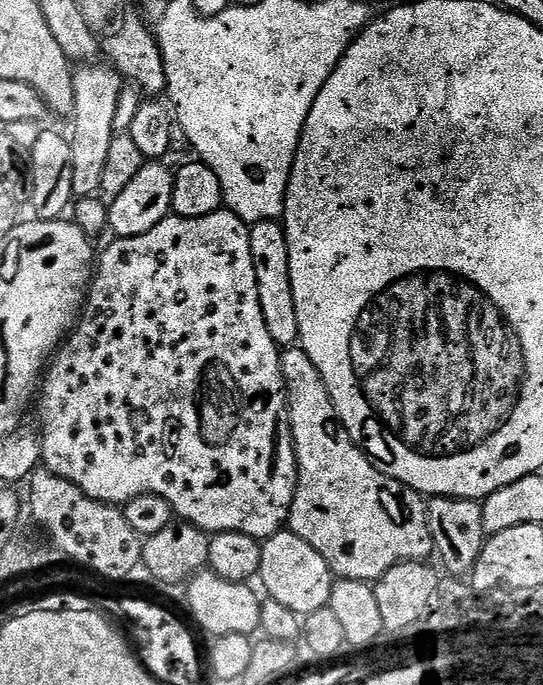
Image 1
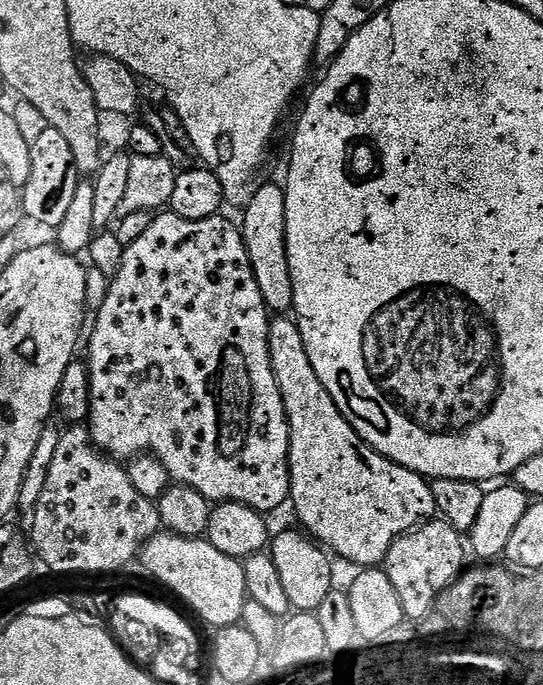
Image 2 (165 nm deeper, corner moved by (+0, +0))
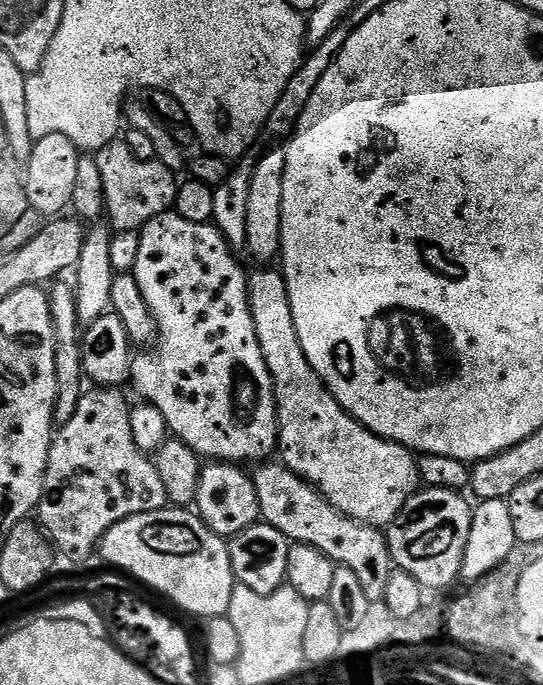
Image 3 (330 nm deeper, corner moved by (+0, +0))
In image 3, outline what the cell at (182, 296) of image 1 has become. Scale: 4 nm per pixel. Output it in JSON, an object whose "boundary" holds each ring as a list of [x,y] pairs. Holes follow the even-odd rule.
{"boundary":[[[169,210],[163,212],[161,216],[155,216],[153,220],[149,222],[149,224],[144,225],[143,228],[139,231],[140,234],[140,245],[138,246],[138,262],[133,266],[131,270],[131,275],[136,277],[136,281],[138,282],[138,290],[142,290],[142,298],[146,302],[146,306],[150,310],[150,314],[156,320],[156,330],[158,333],[158,339],[156,340],[154,346],[149,347],[147,350],[141,351],[144,352],[135,357],[132,362],[132,375],[130,377],[131,387],[136,387],[136,392],[140,395],[139,399],[141,401],[156,404],[158,406],[158,410],[162,410],[162,418],[166,418],[166,422],[168,423],[168,431],[171,433],[173,437],[177,440],[181,440],[182,442],[186,442],[186,446],[190,446],[190,450],[194,450],[198,453],[201,458],[208,462],[223,462],[226,464],[234,464],[237,466],[249,466],[248,464],[255,465],[257,462],[264,462],[269,459],[268,456],[277,451],[278,448],[278,421],[276,418],[276,391],[272,388],[272,379],[270,378],[270,370],[266,366],[266,358],[262,358],[262,346],[258,346],[258,334],[254,330],[254,318],[250,314],[250,302],[248,301],[248,277],[249,273],[247,271],[244,272],[244,268],[242,265],[236,261],[237,253],[230,247],[230,245],[225,242],[222,238],[222,234],[218,229],[216,229],[215,224],[209,222],[207,224],[199,224],[198,222],[186,222],[186,218],[182,218],[177,214],[174,210]]]}

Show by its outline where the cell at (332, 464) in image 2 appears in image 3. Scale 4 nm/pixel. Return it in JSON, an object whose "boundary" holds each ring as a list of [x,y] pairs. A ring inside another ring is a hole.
{"boundary":[[[260,266],[256,273],[253,271],[248,277],[248,301],[250,314],[254,318],[254,330],[258,334],[258,346],[262,346],[262,358],[266,358],[272,388],[276,391],[279,459],[285,468],[301,476],[306,483],[313,484],[324,495],[326,502],[330,502],[330,506],[352,520],[383,529],[392,523],[402,506],[406,506],[408,499],[421,487],[417,457],[409,448],[375,436],[332,397],[314,366],[310,366],[302,350],[302,342],[298,342],[298,330],[294,330],[294,314],[290,310],[290,294],[283,271],[276,269],[275,272],[272,266]]]}

